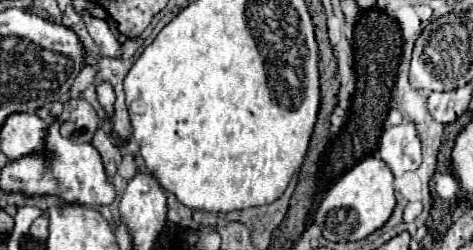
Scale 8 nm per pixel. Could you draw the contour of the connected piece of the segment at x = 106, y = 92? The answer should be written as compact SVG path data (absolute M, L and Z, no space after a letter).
M100 83L96 93L98 93L98 101L104 105L108 115L112 115L112 105L114 105L114 91L112 91L112 87L108 83Z

